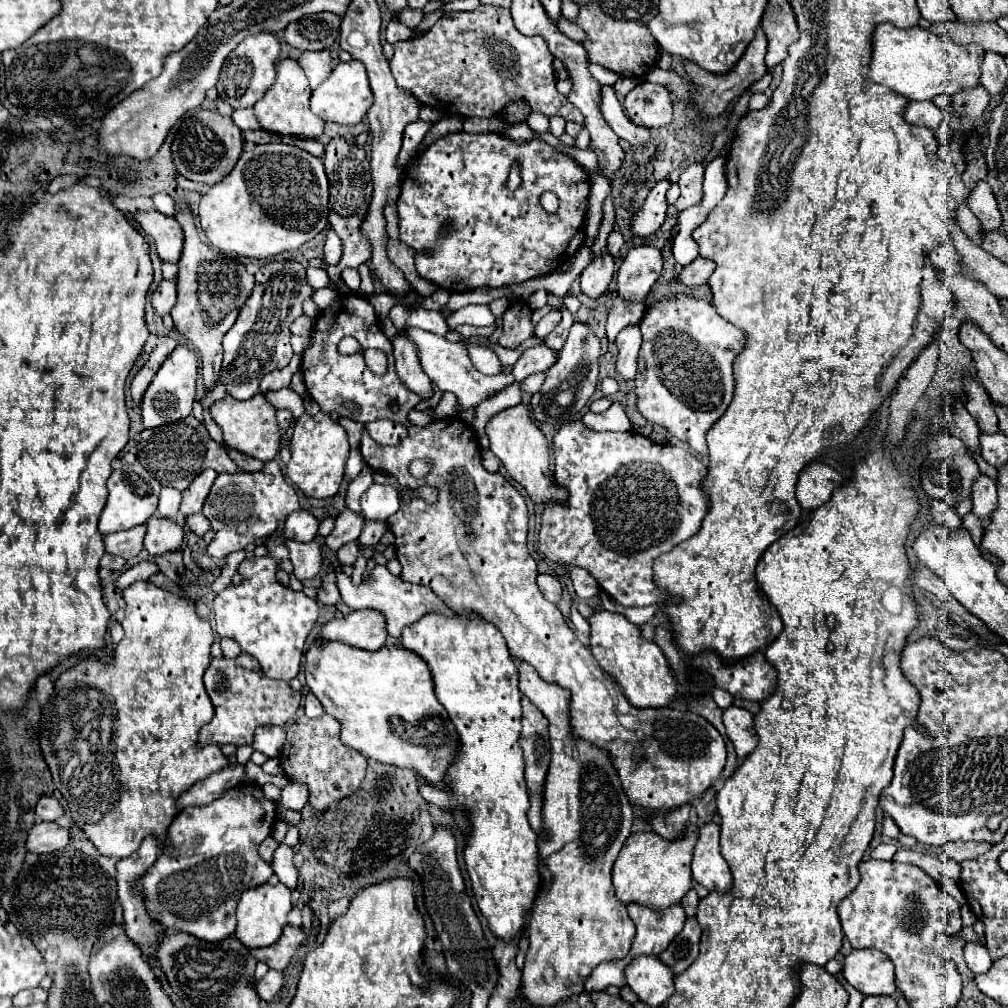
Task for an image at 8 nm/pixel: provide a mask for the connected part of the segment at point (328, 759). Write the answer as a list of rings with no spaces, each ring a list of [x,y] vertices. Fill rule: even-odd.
[[[323,714],[319,718],[301,716],[287,728],[287,742],[279,754],[279,762],[283,766],[285,776],[293,782],[307,784],[311,794],[309,804],[317,812],[323,812],[333,802],[353,794],[365,778],[367,758],[357,750],[345,746],[339,734],[341,722],[337,722],[337,718],[329,714]]]

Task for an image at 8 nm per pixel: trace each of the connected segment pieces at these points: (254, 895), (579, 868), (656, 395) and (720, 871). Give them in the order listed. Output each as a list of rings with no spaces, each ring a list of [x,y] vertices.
[[[261,884],[257,888],[245,890],[237,906],[235,938],[251,950],[275,944],[287,924],[287,912],[291,910],[291,906],[291,892],[283,884]]]
[[[527,662],[519,664],[519,690],[549,720],[551,736],[551,766],[547,772],[543,804],[543,828],[547,830],[547,834],[539,836],[543,890],[535,902],[533,916],[529,920],[529,950],[523,968],[521,994],[529,998],[529,1002],[533,1002],[535,1006],[553,1006],[559,1000],[581,994],[585,980],[601,962],[613,958],[621,960],[631,948],[631,942],[635,938],[635,924],[629,918],[625,904],[619,902],[615,896],[611,884],[611,868],[623,842],[631,834],[635,810],[623,792],[619,774],[611,762],[609,752],[589,740],[573,736],[569,722],[569,690],[553,682],[545,682]]]
[[[673,296],[647,308],[641,320],[643,344],[639,350],[637,408],[643,418],[663,426],[669,436],[707,454],[705,434],[725,414],[733,398],[733,360],[745,344],[745,334],[725,322],[711,302],[693,296]]]
[[[709,822],[701,826],[699,840],[693,848],[693,880],[705,886],[709,892],[729,892],[733,886],[733,876],[727,860],[721,856],[719,848],[719,826]]]

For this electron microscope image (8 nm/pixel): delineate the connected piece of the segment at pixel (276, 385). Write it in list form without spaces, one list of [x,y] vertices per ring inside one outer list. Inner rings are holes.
[[[295,354],[289,362],[289,366],[285,366],[283,370],[273,370],[269,374],[263,376],[261,380],[261,392],[267,392],[267,390],[281,390],[281,388],[287,388],[293,374],[299,370],[299,364],[301,364],[301,358]]]

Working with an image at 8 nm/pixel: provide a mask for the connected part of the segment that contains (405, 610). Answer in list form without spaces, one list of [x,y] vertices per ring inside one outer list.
[[[377,564],[377,566],[363,578],[363,582],[361,582],[359,586],[353,586],[351,576],[339,572],[339,574],[337,574],[337,588],[339,588],[339,592],[341,592],[343,602],[345,602],[351,610],[369,608],[369,610],[377,610],[379,614],[383,614],[383,616],[385,616],[387,634],[393,636],[393,638],[399,638],[399,636],[401,636],[401,630],[403,630],[405,626],[411,626],[413,622],[417,622],[417,618],[421,618],[423,614],[429,614],[429,612],[453,614],[453,612],[445,606],[445,602],[441,602],[441,598],[433,594],[431,588],[405,582],[405,580],[393,576],[393,574],[391,574],[385,566],[381,566],[381,564]]]

